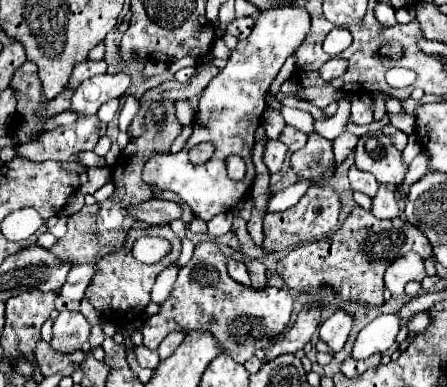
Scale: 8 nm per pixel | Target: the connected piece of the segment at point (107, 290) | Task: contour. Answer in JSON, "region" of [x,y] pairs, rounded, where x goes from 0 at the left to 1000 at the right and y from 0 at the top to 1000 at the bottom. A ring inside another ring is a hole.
{"region":[[[360,587],[356,592],[356,612],[374,618],[383,628],[383,649],[369,659],[365,674],[356,680],[342,680],[342,685],[324,685],[324,680],[311,680],[298,659],[293,659],[293,633],[315,612],[315,607],[333,607],[338,592],[329,597],[306,597],[306,592],[293,592],[289,597],[289,612],[284,612],[284,628],[280,638],[271,643],[271,654],[244,654],[239,664],[221,669],[217,680],[217,705],[208,716],[208,726],[199,731],[195,752],[190,752],[190,773],[226,809],[226,819],[262,845],[275,845],[275,840],[289,840],[306,824],[320,819],[320,804],[324,793],[333,788],[338,778],[338,742],[347,731],[347,716],[374,690],[383,685],[400,654],[405,654],[405,618],[378,592],[378,587]],[[315,809],[315,814],[311,814]]]}

